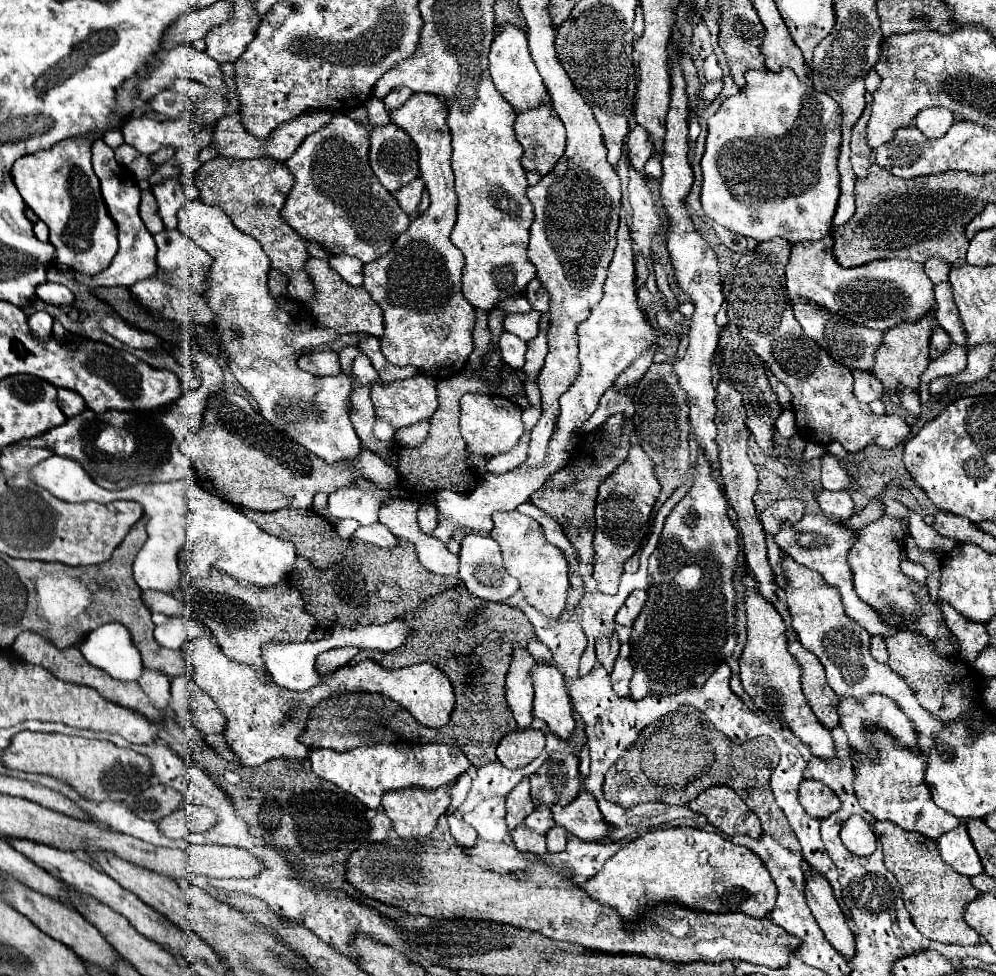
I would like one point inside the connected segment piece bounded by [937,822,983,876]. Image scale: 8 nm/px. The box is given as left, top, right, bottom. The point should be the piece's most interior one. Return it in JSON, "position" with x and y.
{"position":[956,848]}

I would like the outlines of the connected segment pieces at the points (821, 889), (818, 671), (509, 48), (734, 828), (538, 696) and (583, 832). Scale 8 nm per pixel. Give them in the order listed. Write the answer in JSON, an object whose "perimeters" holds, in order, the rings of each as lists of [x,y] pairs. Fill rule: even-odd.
{"perimeters":[[[[821,874],[809,876],[805,886],[805,896],[825,938],[831,942],[831,946],[835,946],[839,954],[851,958],[855,954],[855,936],[835,900],[829,882]]],[[[799,640],[789,642],[789,652],[801,664],[801,670],[803,670],[803,676],[801,676],[803,692],[805,692],[805,696],[809,700],[809,706],[811,706],[813,714],[827,728],[835,728],[839,724],[837,706],[839,706],[841,698],[829,688],[829,684],[825,680],[823,664],[819,662],[819,658],[813,652],[805,650]]],[[[505,24],[497,30],[497,36],[491,44],[489,52],[489,72],[493,78],[495,88],[503,94],[503,98],[517,110],[525,112],[531,108],[537,108],[543,102],[549,102],[549,94],[545,90],[545,84],[535,68],[535,62],[529,54],[525,32],[513,24]]],[[[715,786],[699,794],[689,808],[697,814],[707,816],[709,824],[719,828],[727,836],[745,834],[759,838],[759,818],[745,806],[745,802],[727,786]]],[[[535,664],[533,684],[533,716],[545,720],[549,732],[553,732],[555,736],[559,736],[561,740],[569,740],[575,730],[575,720],[563,674],[555,666]]],[[[581,792],[567,806],[553,806],[551,814],[557,826],[563,826],[571,836],[585,842],[603,840],[609,832],[609,824],[603,820],[599,806],[589,792]]]]}

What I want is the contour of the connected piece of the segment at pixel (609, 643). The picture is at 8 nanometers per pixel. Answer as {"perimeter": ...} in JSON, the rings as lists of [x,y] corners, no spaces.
{"perimeter":[[[609,634],[609,636],[601,636],[595,642],[595,652],[597,652],[597,660],[599,664],[611,674],[613,666],[615,666],[615,658],[619,654],[619,640],[617,634]]]}

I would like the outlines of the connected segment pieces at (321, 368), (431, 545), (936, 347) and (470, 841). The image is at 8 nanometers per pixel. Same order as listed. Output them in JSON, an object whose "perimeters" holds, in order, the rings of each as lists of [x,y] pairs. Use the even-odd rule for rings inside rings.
{"perimeters":[[[[321,350],[313,354],[303,354],[297,360],[297,366],[305,372],[311,372],[315,376],[337,376],[341,372],[339,356],[333,350]]],[[[413,542],[419,562],[435,574],[457,576],[457,556],[447,550],[443,542]]],[[[935,326],[933,328],[933,336],[931,336],[931,358],[939,358],[941,354],[947,352],[947,348],[951,346],[951,338],[949,334],[941,328],[941,326]]],[[[453,814],[447,816],[449,822],[449,830],[451,836],[457,840],[457,844],[461,844],[463,848],[473,848],[477,842],[477,830],[473,830],[473,826],[469,826],[463,818],[455,818]]]]}

